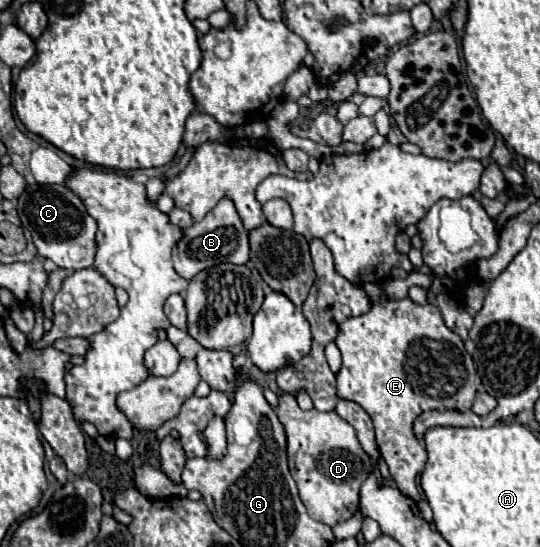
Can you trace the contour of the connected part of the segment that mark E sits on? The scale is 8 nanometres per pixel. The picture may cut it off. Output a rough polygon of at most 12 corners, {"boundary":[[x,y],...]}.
{"boundary":[[388,299],[340,325],[338,395],[372,417],[406,497],[424,411],[470,411],[474,363],[432,303]]}

